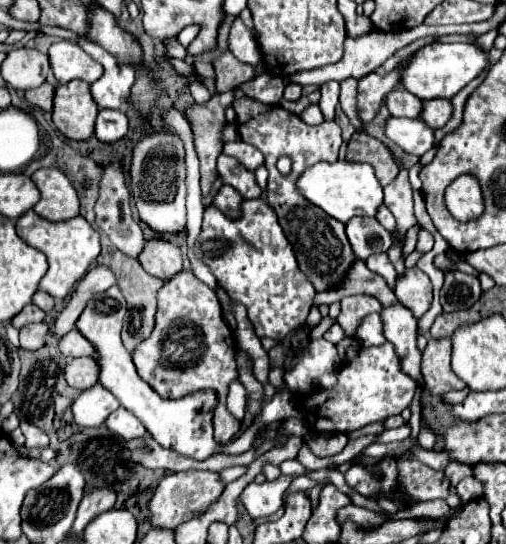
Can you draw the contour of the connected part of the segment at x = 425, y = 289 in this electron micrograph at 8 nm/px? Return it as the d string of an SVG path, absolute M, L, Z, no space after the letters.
M410 267L404 271L404 275L396 281L394 289L398 301L412 311L416 319L420 319L432 303L432 283L426 273L422 273L418 267Z

